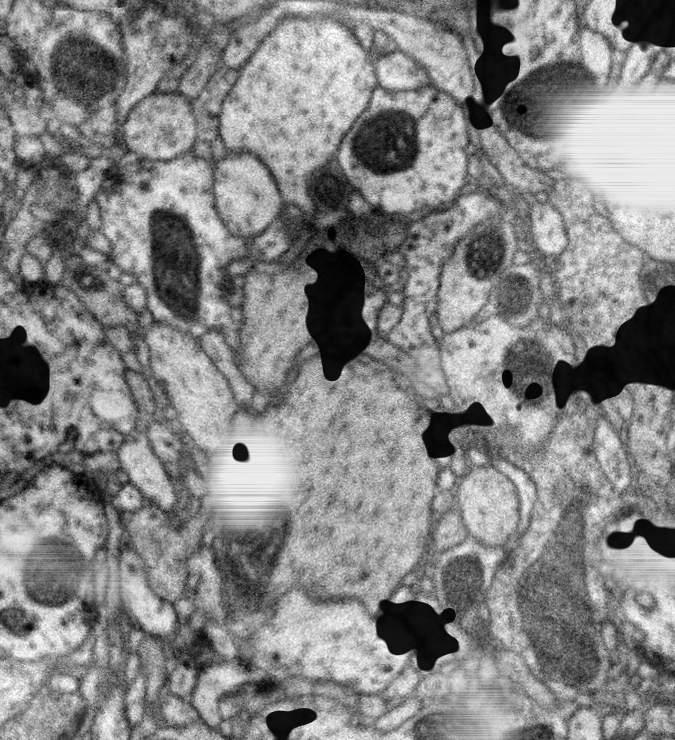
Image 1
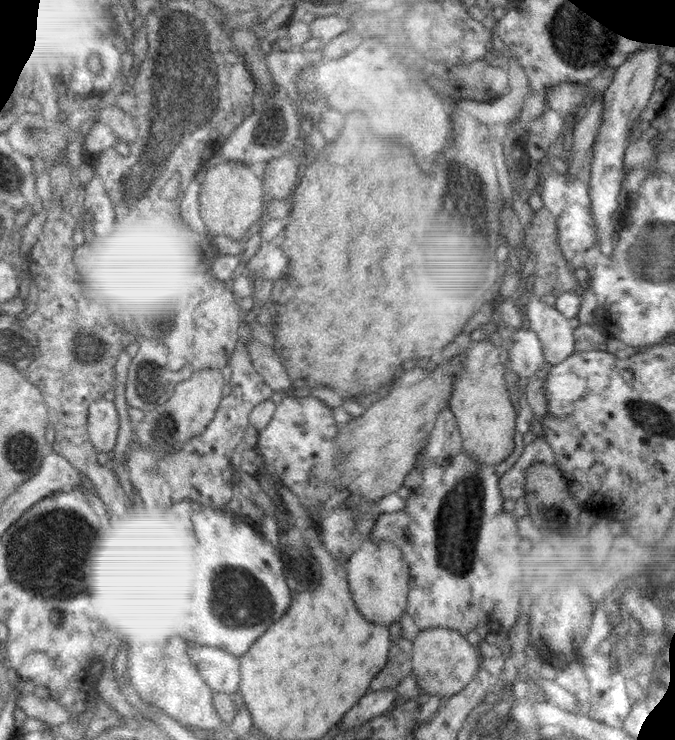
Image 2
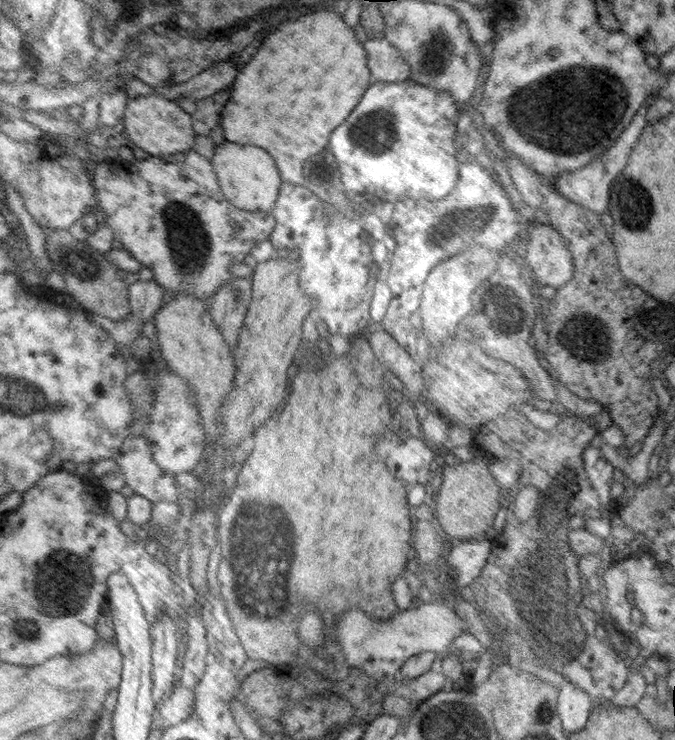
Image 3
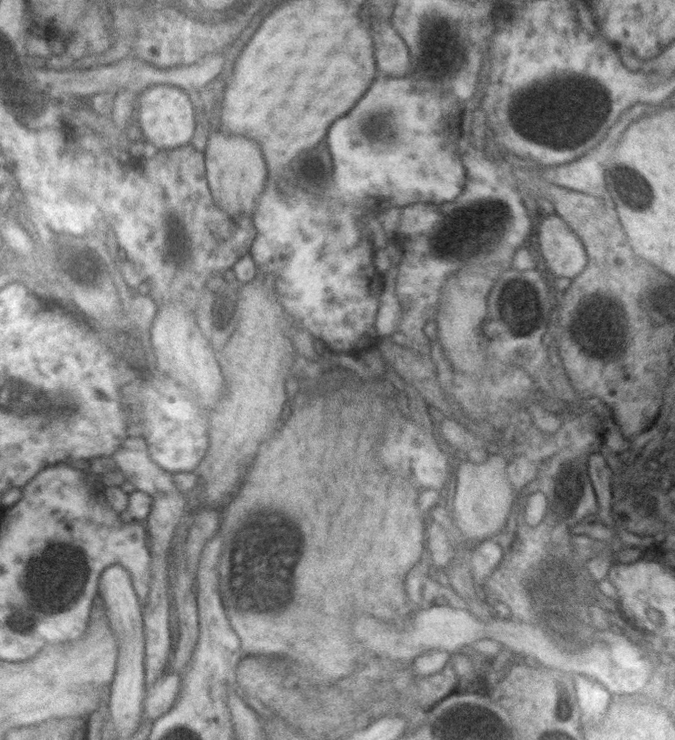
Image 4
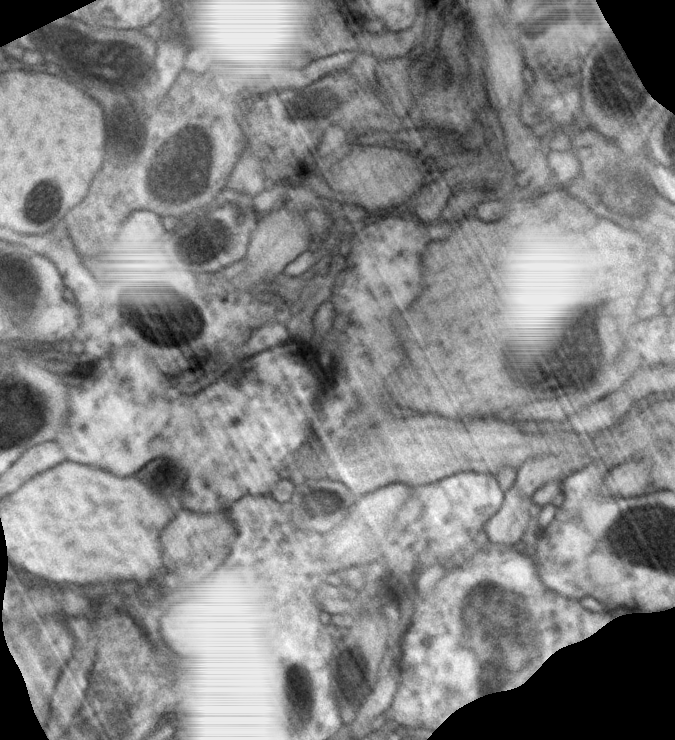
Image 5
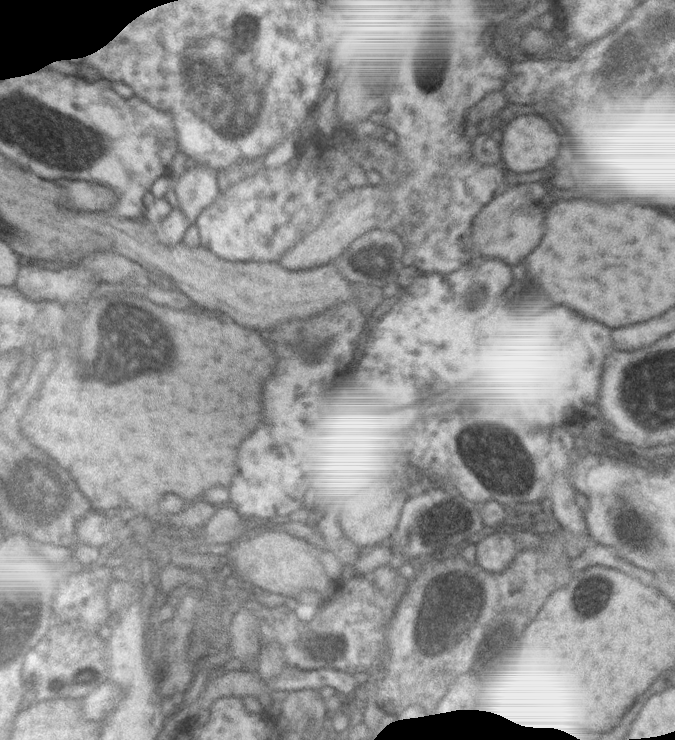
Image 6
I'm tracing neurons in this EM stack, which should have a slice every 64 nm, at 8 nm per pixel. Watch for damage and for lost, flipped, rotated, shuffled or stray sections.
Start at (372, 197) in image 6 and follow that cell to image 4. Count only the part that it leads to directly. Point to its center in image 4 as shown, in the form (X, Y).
(181, 350)

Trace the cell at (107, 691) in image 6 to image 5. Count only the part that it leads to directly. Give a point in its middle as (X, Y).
(524, 0)

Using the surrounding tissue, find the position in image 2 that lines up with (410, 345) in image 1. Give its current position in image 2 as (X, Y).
(256, 379)

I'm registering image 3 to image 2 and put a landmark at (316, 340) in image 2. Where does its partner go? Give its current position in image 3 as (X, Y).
(355, 397)

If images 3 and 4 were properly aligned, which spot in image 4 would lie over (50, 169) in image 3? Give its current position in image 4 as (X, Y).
(69, 167)

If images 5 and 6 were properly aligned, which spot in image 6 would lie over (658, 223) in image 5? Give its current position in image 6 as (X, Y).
(13, 450)

